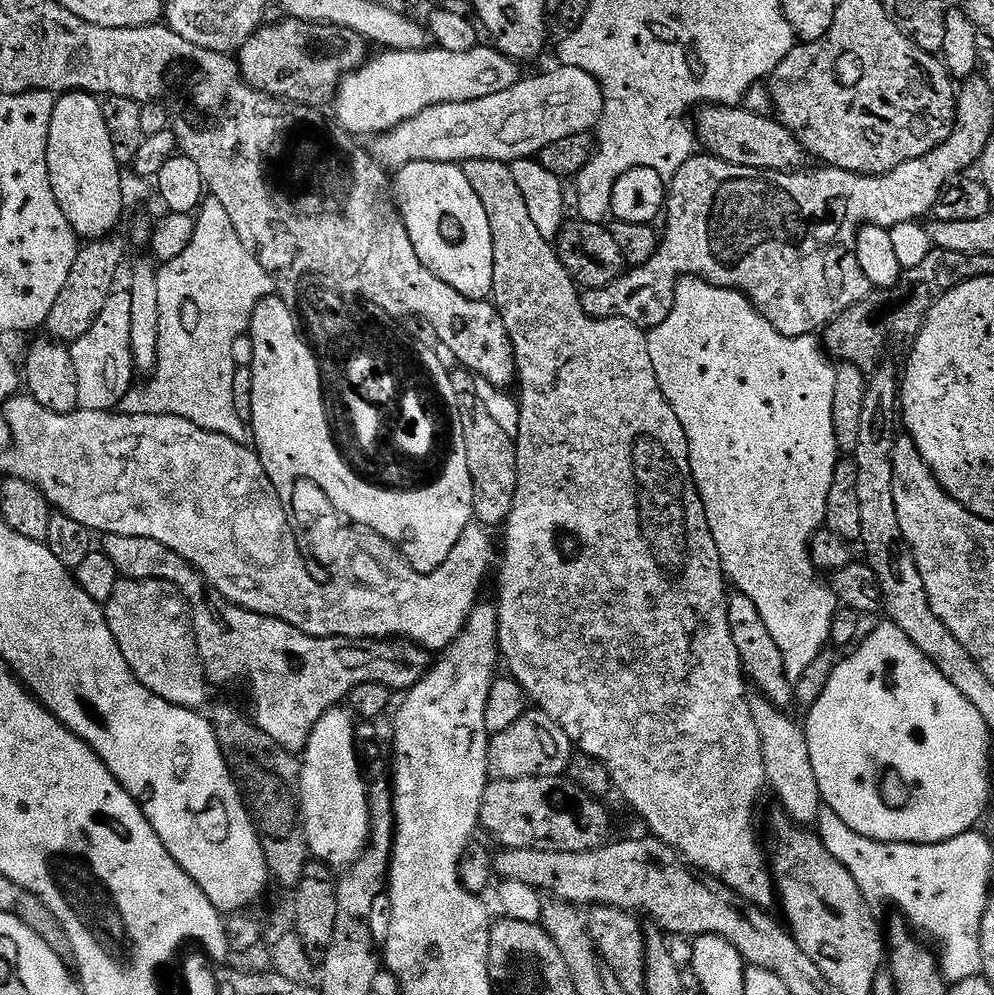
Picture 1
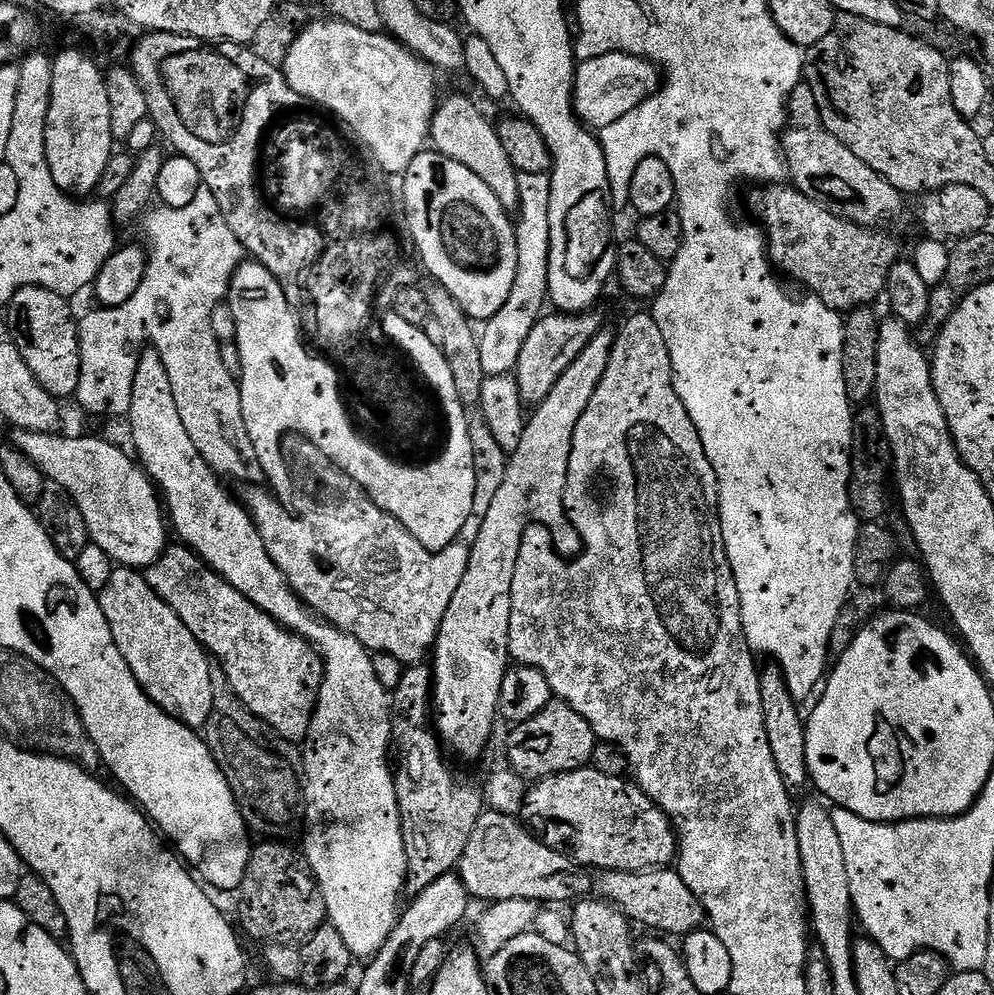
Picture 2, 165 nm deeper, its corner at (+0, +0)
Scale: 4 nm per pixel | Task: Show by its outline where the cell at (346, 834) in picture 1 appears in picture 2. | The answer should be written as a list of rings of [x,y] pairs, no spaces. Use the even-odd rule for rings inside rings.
[[[144,350],[140,353],[126,423],[132,427],[132,444],[136,447],[135,459],[148,473],[148,479],[156,485],[162,497],[171,531],[175,535],[177,532],[187,547],[208,567],[213,568],[225,582],[234,586],[234,590],[254,602],[254,606],[270,614],[289,632],[310,641],[324,660],[324,681],[320,687],[320,697],[316,710],[312,713],[308,738],[302,745],[302,791],[306,801],[306,824],[308,820],[302,852],[306,857],[307,867],[316,878],[316,886],[324,899],[324,911],[330,924],[342,936],[353,957],[371,958],[394,930],[402,911],[400,891],[405,891],[408,874],[396,781],[393,769],[388,769],[387,760],[388,748],[390,752],[390,745],[393,743],[389,689],[384,688],[382,682],[378,682],[368,649],[357,642],[349,632],[329,624],[327,620],[321,620],[288,585],[282,570],[274,566],[264,545],[265,537],[252,521],[251,511],[247,507],[243,508],[238,501],[232,500],[231,494],[224,489],[225,481],[215,468],[209,466],[206,458],[202,458],[198,446],[194,446],[194,438],[186,434],[186,425],[182,423],[182,414],[178,414],[178,402],[174,398],[174,386],[170,386],[170,374],[166,374],[166,366],[155,350]]]

